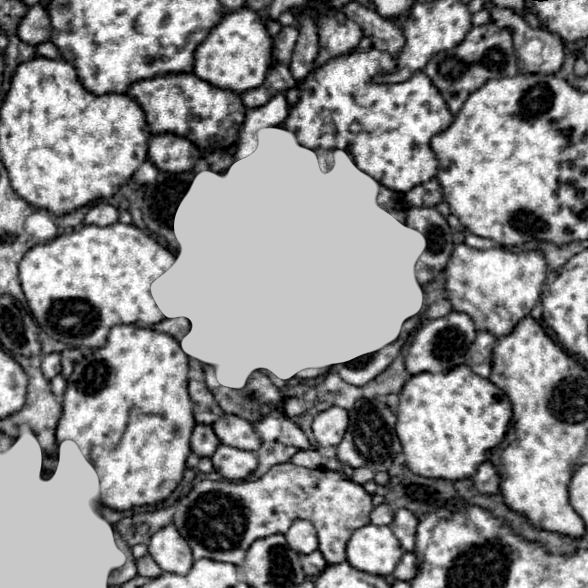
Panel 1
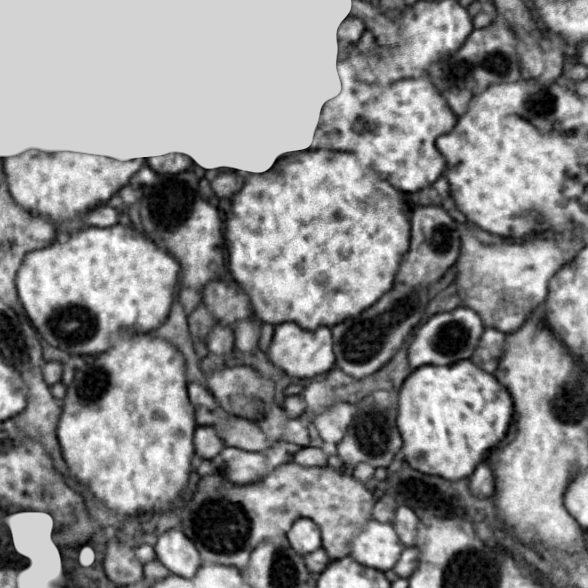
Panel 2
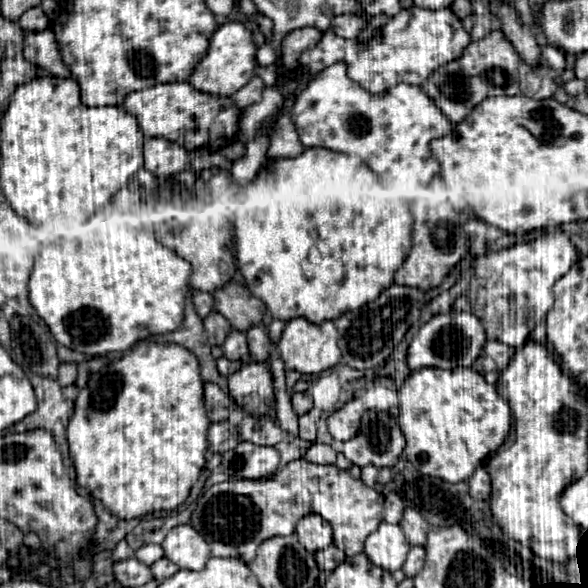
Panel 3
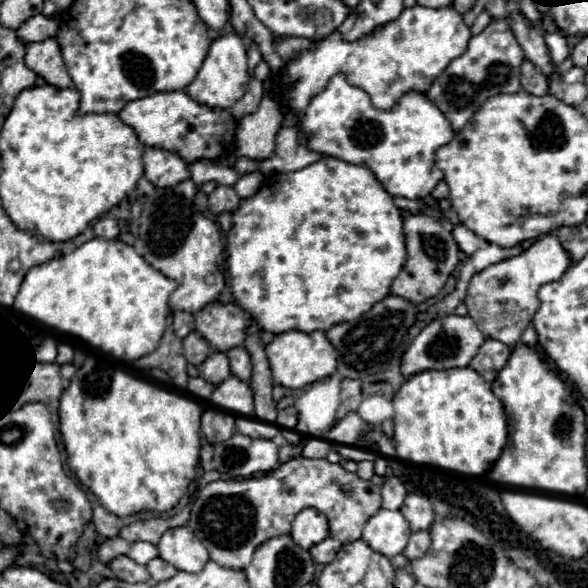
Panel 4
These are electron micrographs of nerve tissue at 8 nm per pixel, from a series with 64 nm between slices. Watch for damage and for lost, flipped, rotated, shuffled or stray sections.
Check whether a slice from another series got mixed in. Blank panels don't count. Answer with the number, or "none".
none

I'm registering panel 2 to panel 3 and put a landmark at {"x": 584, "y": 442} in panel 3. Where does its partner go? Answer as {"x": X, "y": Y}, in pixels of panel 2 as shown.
{"x": 587, "y": 434}

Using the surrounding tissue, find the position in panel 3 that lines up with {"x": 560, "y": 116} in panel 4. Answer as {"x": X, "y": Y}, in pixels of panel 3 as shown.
{"x": 561, "y": 119}

